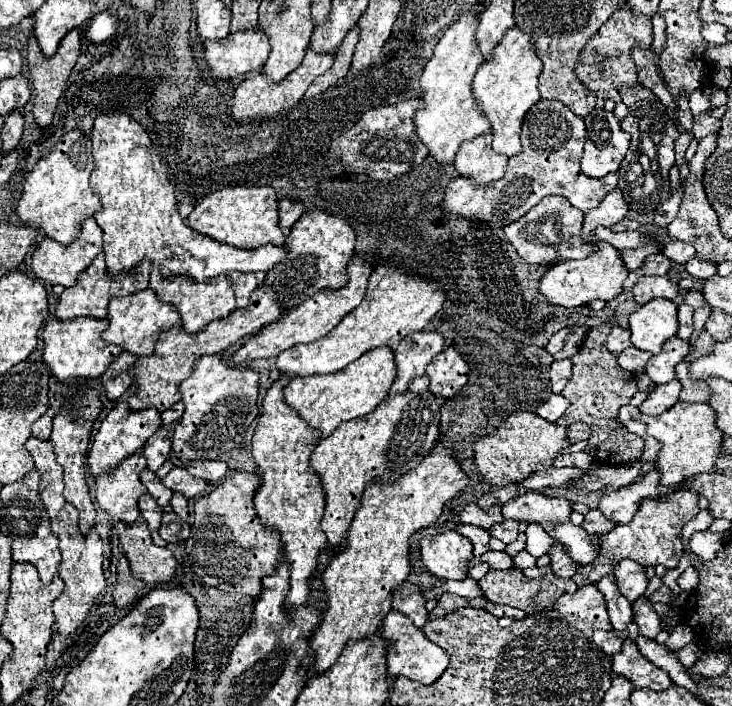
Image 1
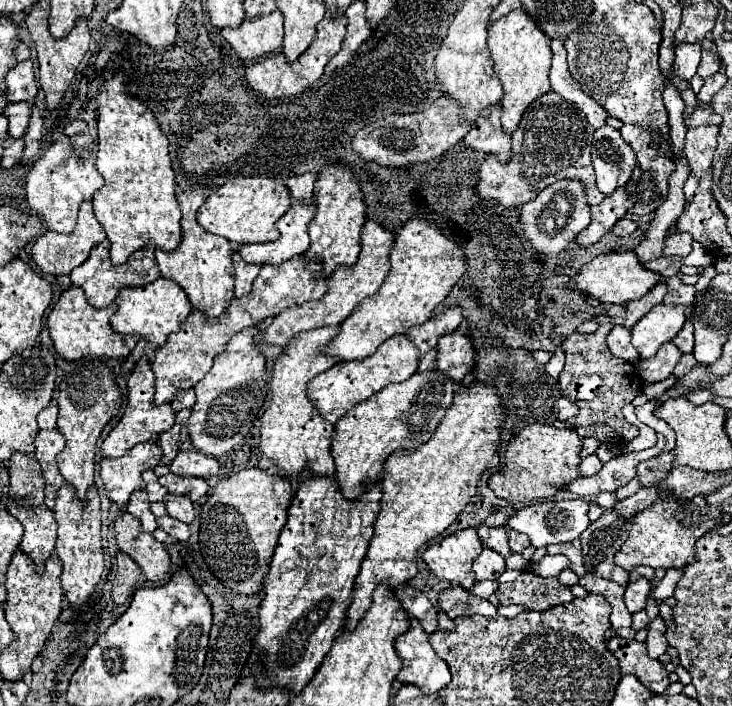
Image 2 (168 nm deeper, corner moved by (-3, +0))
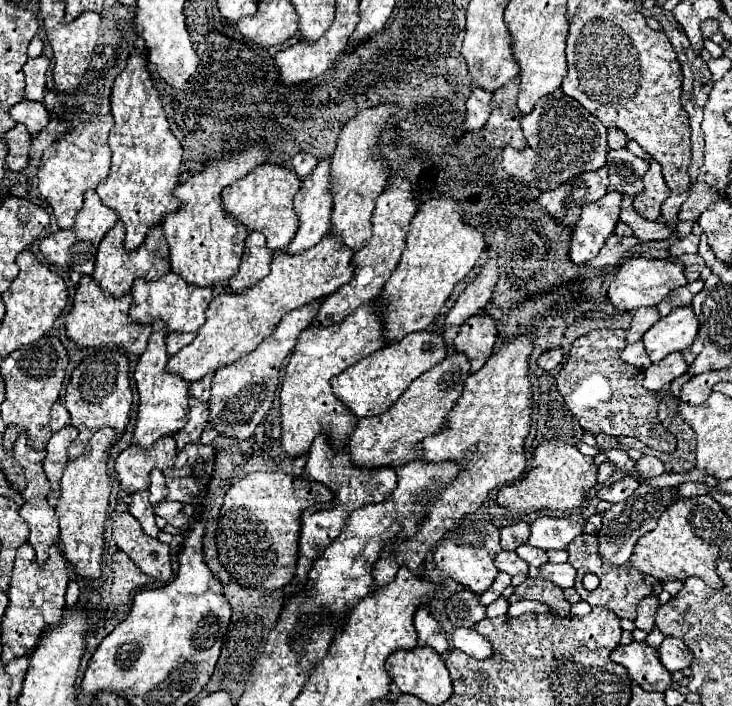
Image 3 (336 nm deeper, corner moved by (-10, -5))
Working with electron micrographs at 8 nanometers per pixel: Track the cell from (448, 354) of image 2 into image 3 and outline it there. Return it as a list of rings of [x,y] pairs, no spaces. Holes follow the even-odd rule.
[[[484,311],[472,315],[462,325],[460,333],[454,339],[454,347],[458,353],[468,355],[468,359],[472,363],[472,373],[476,369],[482,369],[484,363],[488,361],[488,357],[492,355],[496,335],[498,335],[496,321]]]

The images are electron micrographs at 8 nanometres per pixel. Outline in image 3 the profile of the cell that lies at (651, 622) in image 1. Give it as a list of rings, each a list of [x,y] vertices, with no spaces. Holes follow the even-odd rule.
[[[666,637],[664,643],[660,645],[660,661],[662,665],[674,673],[674,671],[682,671],[686,667],[690,667],[692,663],[692,651],[680,641],[680,639],[672,639],[672,637]]]

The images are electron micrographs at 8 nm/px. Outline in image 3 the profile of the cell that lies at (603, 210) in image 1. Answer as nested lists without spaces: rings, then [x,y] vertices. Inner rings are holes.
[[[606,193],[592,205],[582,207],[580,221],[572,227],[568,257],[574,263],[586,263],[598,255],[606,239],[612,235],[616,223],[620,221],[620,201],[622,193]]]

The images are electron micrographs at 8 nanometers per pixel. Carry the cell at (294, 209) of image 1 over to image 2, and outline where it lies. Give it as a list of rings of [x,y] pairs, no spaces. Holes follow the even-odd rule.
[[[309,172],[301,174],[301,176],[291,176],[291,180],[287,184],[291,198],[295,198],[297,202],[303,202],[303,204],[309,204],[313,200],[315,180],[317,180],[317,176],[309,174]]]

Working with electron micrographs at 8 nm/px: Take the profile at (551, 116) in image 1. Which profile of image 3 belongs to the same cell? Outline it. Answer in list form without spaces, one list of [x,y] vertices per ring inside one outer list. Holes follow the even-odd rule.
[[[560,89],[548,97],[542,97],[524,117],[524,135],[528,139],[524,149],[502,147],[508,175],[512,175],[518,185],[548,191],[574,175],[600,169],[606,163],[608,147],[604,125],[600,125],[596,117],[592,117],[578,101],[572,101],[572,97],[564,95]]]

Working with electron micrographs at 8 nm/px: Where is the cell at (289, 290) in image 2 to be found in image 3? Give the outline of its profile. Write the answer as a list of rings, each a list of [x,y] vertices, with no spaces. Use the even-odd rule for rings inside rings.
[[[328,231],[322,241],[308,251],[274,251],[270,273],[254,287],[244,289],[242,293],[222,293],[212,299],[206,311],[206,323],[200,327],[196,339],[168,361],[168,371],[180,375],[184,381],[198,381],[206,373],[218,371],[220,367],[248,355],[276,329],[284,313],[320,301],[346,285],[354,275],[352,257],[354,251],[346,247],[340,237],[332,235],[332,231]]]

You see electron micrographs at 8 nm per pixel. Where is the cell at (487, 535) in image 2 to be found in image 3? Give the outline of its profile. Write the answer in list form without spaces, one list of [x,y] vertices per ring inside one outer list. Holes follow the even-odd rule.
[[[502,551],[498,553],[496,557],[496,567],[504,573],[508,573],[510,577],[514,575],[528,575],[528,563],[524,559],[520,559],[514,551],[508,553],[508,551]]]

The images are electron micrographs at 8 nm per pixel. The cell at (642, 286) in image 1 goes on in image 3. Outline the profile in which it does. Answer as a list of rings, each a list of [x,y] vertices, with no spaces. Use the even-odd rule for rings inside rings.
[[[644,307],[644,309],[638,309],[634,319],[632,319],[632,325],[628,329],[628,337],[626,341],[628,343],[636,343],[642,339],[642,335],[660,319],[656,307]]]

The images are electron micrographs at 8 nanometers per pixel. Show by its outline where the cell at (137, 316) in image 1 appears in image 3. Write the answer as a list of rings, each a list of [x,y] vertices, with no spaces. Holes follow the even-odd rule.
[[[166,273],[164,277],[156,281],[136,279],[132,285],[132,305],[130,305],[130,317],[136,323],[154,323],[158,319],[166,321],[170,331],[198,331],[204,325],[204,311],[208,309],[212,301],[212,289],[210,287],[198,287],[176,273]]]

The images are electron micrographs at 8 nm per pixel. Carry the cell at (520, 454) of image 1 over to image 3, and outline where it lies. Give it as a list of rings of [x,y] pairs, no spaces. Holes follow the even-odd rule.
[[[544,441],[534,449],[530,471],[516,483],[498,491],[498,503],[506,509],[512,509],[520,515],[528,515],[534,511],[572,511],[582,507],[584,493],[592,489],[596,481],[598,467],[594,465],[592,457],[582,455],[576,447],[564,441]]]

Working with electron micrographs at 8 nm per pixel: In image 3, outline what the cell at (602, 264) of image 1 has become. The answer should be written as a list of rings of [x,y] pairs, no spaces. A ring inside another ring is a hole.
[[[630,257],[618,267],[618,275],[608,287],[608,297],[620,311],[636,311],[640,307],[654,307],[658,305],[672,289],[686,285],[684,265],[676,261],[660,261],[660,259],[646,259],[646,257]]]

